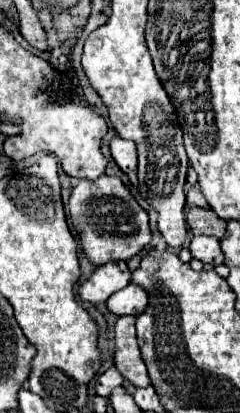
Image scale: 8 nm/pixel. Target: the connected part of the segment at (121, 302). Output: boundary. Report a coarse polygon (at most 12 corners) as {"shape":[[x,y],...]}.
{"shape":[[130,283],[106,305],[118,317],[138,315],[148,305],[142,287]]}

